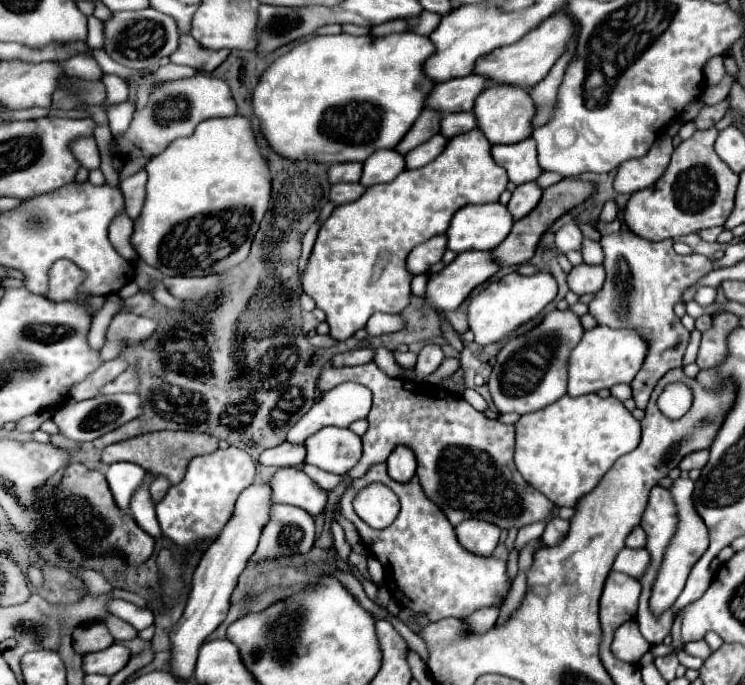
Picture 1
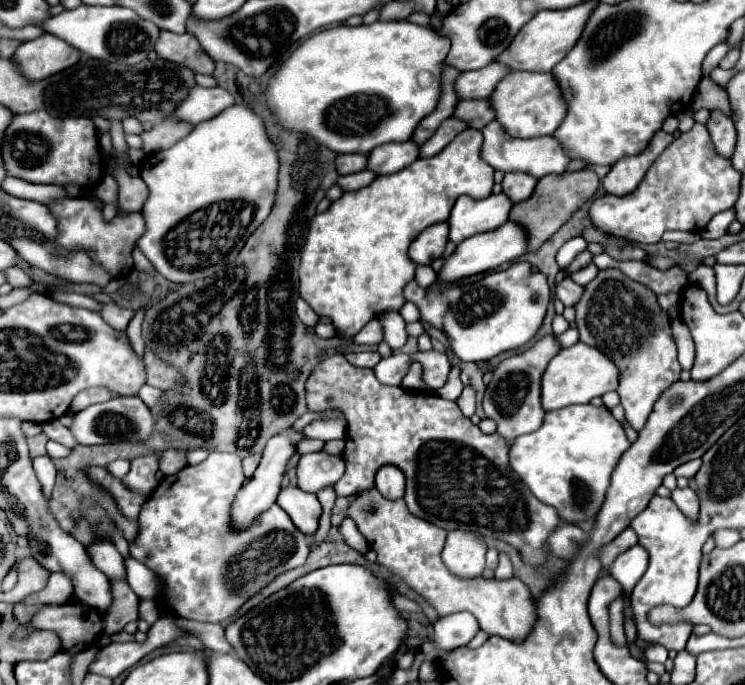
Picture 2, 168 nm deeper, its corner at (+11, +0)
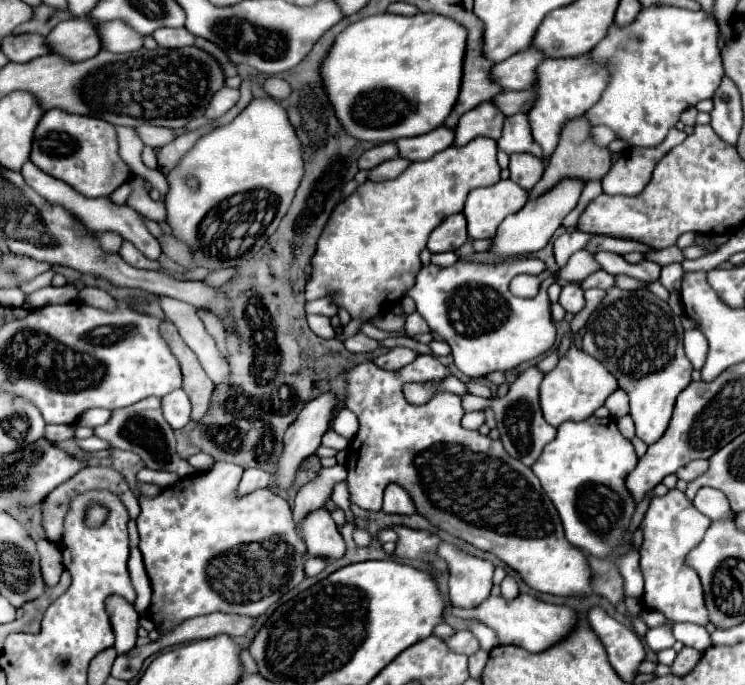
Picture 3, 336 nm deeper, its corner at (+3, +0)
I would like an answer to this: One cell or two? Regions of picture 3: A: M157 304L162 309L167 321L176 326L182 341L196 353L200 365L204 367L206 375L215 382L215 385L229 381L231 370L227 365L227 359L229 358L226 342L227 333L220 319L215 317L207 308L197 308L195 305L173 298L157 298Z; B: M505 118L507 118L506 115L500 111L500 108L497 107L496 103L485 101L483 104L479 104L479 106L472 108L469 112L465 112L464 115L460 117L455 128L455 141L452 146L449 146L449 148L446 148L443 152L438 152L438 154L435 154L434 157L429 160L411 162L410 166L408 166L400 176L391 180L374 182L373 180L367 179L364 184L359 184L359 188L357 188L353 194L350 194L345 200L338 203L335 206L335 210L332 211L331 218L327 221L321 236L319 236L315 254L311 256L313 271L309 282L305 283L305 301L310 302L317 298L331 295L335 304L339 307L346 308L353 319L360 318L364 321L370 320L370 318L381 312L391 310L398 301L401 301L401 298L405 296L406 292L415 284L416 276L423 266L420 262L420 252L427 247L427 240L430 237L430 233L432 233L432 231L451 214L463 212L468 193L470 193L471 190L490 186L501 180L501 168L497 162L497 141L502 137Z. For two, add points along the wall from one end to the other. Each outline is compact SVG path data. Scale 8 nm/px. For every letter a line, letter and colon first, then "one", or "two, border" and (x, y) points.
A: two, border (198, 308), (196, 314), (203, 328), (215, 343), (219, 355), (226, 361)
B: two, border (496, 141), (491, 137), (478, 135), (463, 146), (453, 145)

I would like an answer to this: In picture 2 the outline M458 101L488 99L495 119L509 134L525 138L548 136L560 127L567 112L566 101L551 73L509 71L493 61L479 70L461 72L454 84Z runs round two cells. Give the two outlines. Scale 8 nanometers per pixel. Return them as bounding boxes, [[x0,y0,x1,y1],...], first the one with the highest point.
[[454,61,509,101],[487,71,567,138]]

